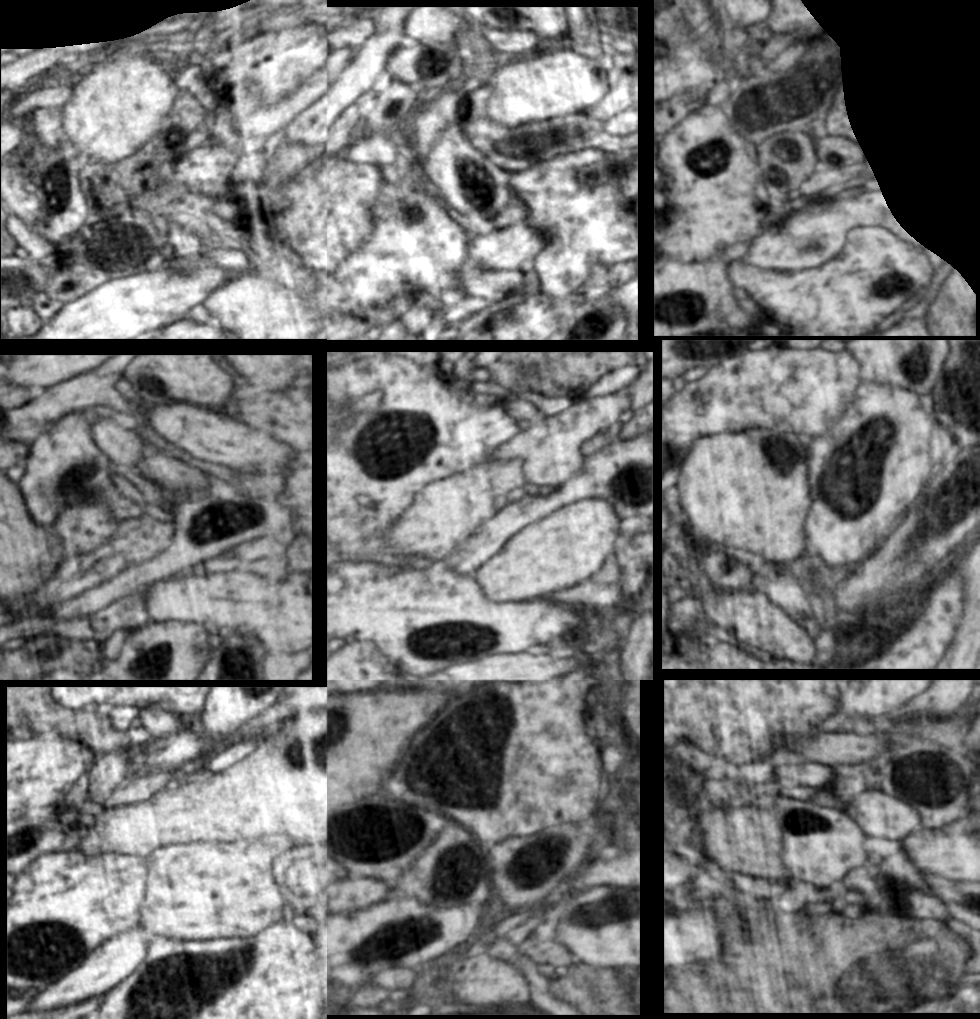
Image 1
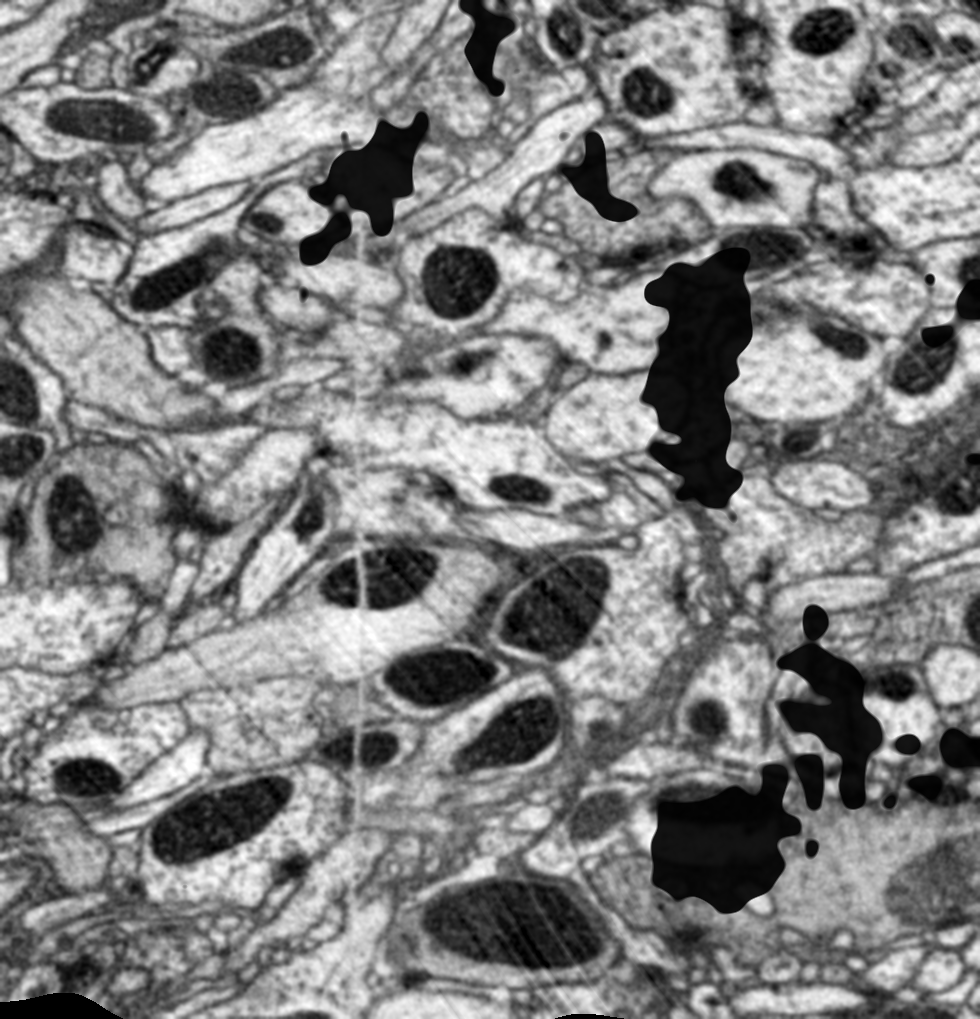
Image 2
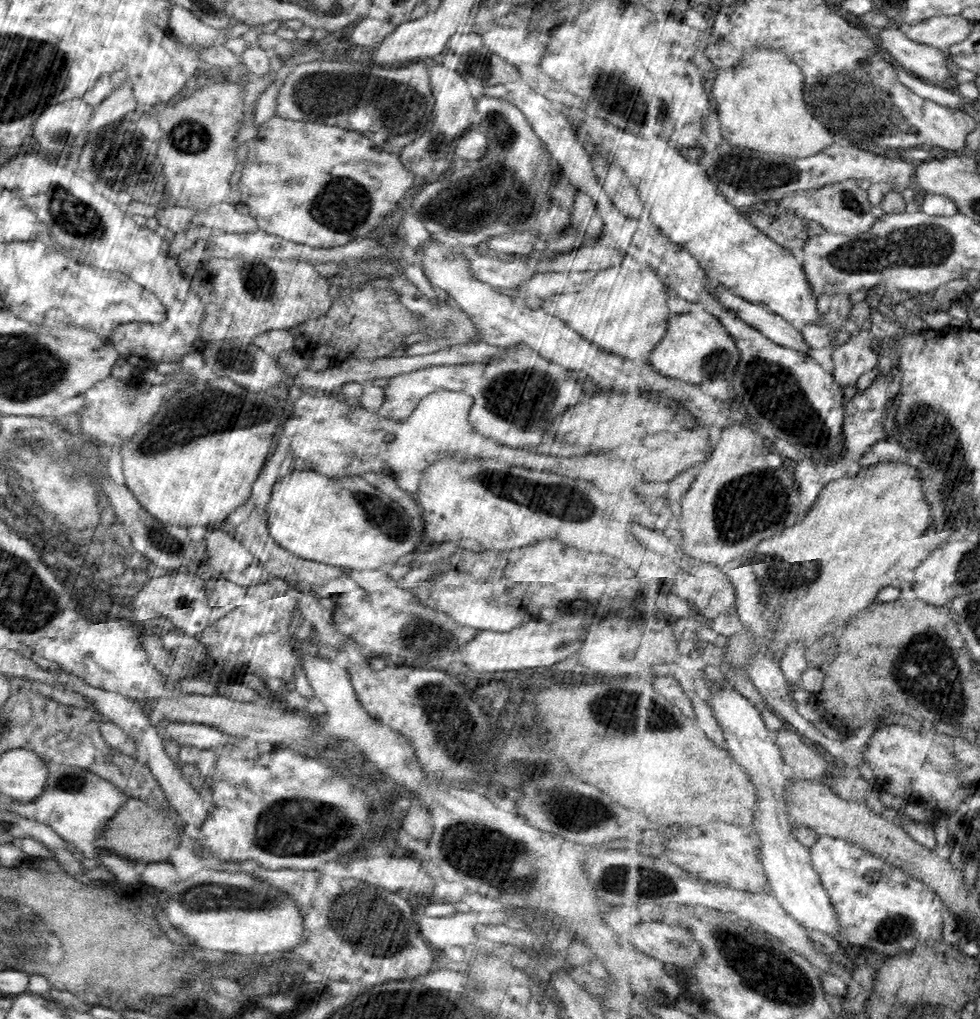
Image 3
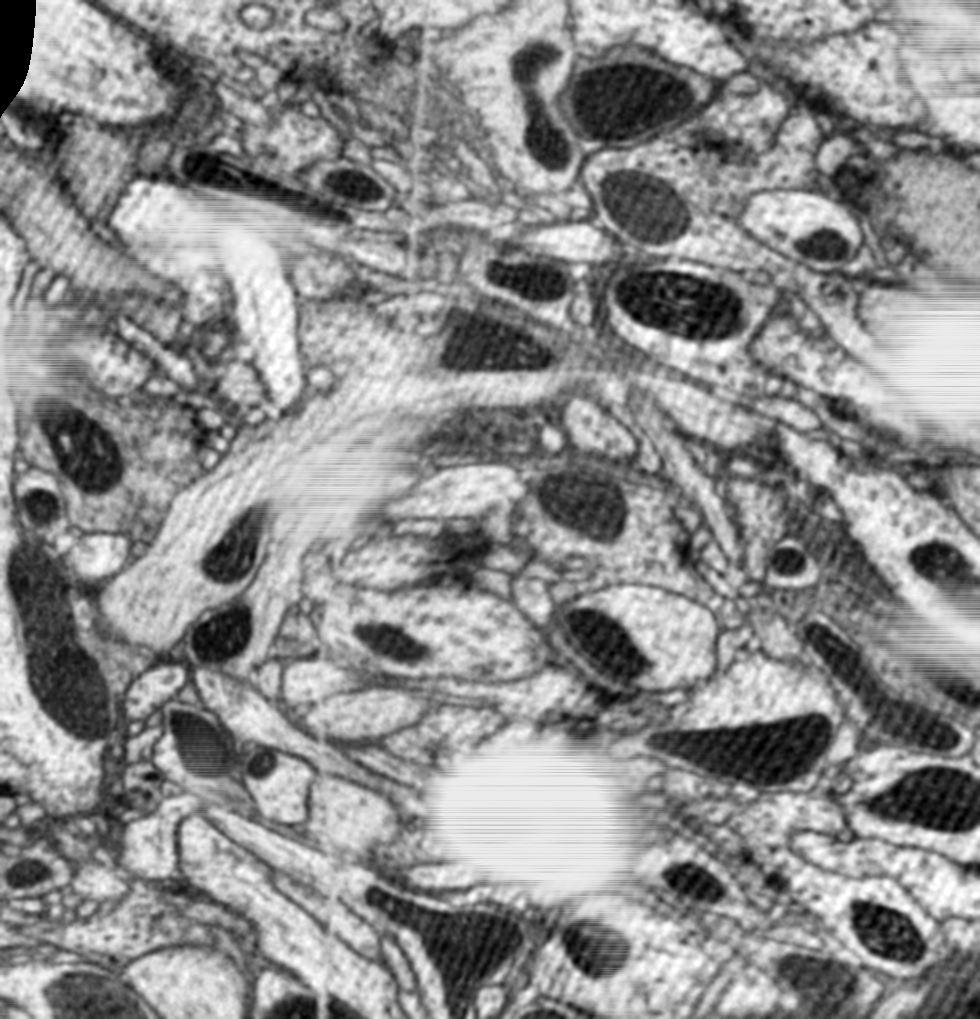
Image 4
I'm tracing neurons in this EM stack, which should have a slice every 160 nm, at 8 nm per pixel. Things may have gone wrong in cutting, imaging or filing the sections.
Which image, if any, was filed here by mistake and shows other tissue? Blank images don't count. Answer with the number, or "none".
none

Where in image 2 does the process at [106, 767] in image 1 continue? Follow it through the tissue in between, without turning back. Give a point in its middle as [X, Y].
[149, 638]

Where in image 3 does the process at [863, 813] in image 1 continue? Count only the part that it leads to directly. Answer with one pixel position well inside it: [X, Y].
[19, 775]

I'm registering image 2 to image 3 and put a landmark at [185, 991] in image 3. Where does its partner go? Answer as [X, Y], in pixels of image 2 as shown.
[764, 921]

